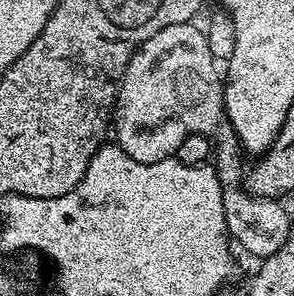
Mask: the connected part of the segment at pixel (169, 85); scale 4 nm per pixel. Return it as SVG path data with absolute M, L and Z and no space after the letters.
M194 22L169 24L139 45L119 82L112 110L113 137L120 149L141 163L161 162L175 154L178 144L189 135L203 134L214 141L215 170L224 186L239 185L245 169L241 167L242 146L224 111L223 79L217 62L209 52L206 32Z

